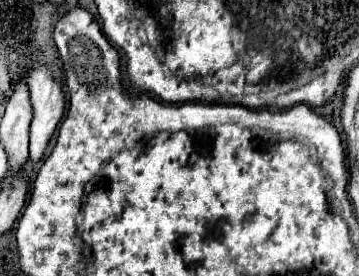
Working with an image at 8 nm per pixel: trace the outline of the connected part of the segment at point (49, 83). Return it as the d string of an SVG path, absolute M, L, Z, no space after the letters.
M34 68L28 76L32 122L30 122L30 160L38 162L64 114L64 94L46 68Z

